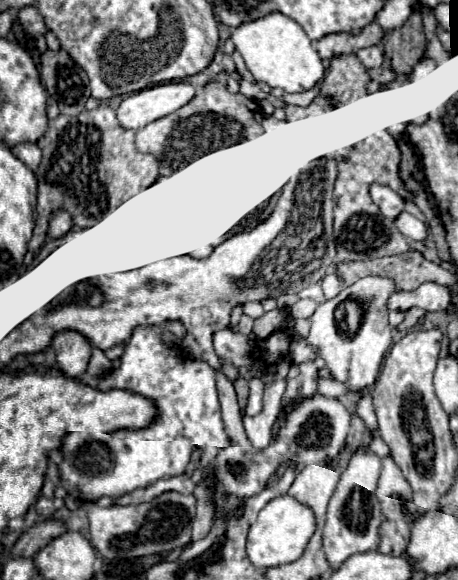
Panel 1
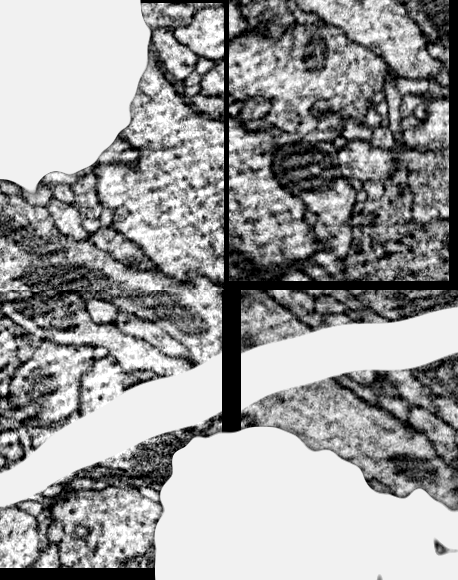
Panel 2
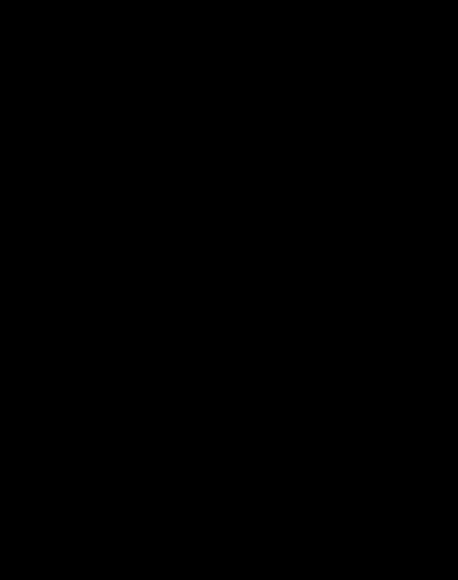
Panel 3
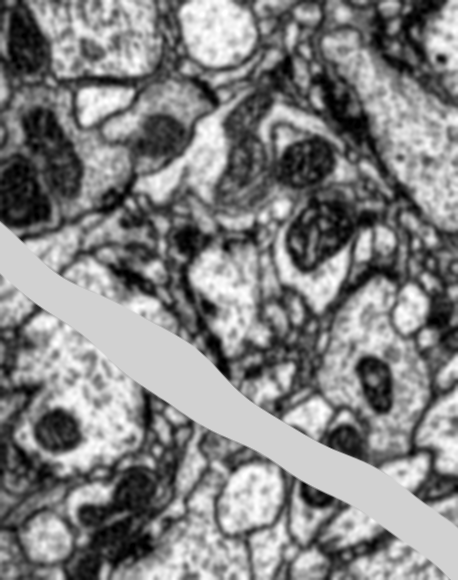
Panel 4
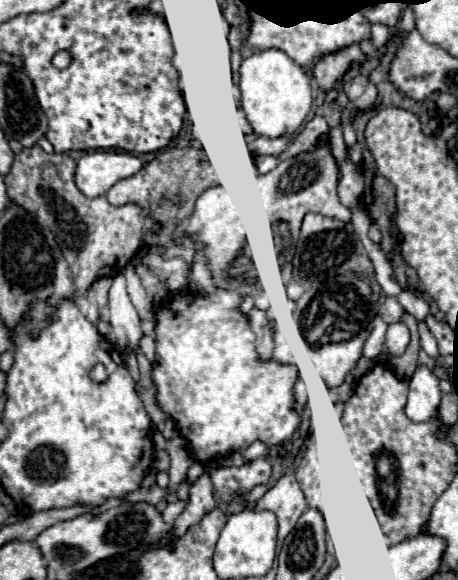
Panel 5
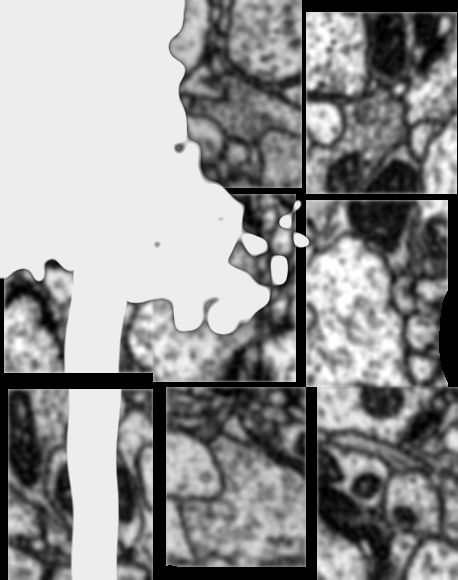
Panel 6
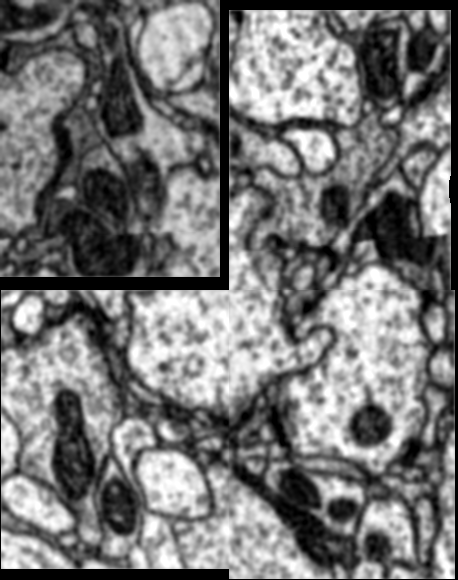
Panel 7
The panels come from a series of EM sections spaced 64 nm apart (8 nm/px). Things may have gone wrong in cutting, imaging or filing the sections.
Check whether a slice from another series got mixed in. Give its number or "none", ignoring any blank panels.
2

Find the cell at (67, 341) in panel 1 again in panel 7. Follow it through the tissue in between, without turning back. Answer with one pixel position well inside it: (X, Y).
(446, 366)

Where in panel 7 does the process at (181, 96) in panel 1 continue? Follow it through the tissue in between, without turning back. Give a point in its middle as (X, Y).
(317, 148)

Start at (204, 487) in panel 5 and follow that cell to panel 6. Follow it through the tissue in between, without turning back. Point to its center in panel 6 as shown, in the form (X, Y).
(232, 427)

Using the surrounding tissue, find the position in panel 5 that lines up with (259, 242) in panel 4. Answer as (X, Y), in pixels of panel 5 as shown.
(251, 331)

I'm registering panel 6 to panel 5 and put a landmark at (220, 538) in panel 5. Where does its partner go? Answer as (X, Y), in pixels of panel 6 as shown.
(214, 462)

